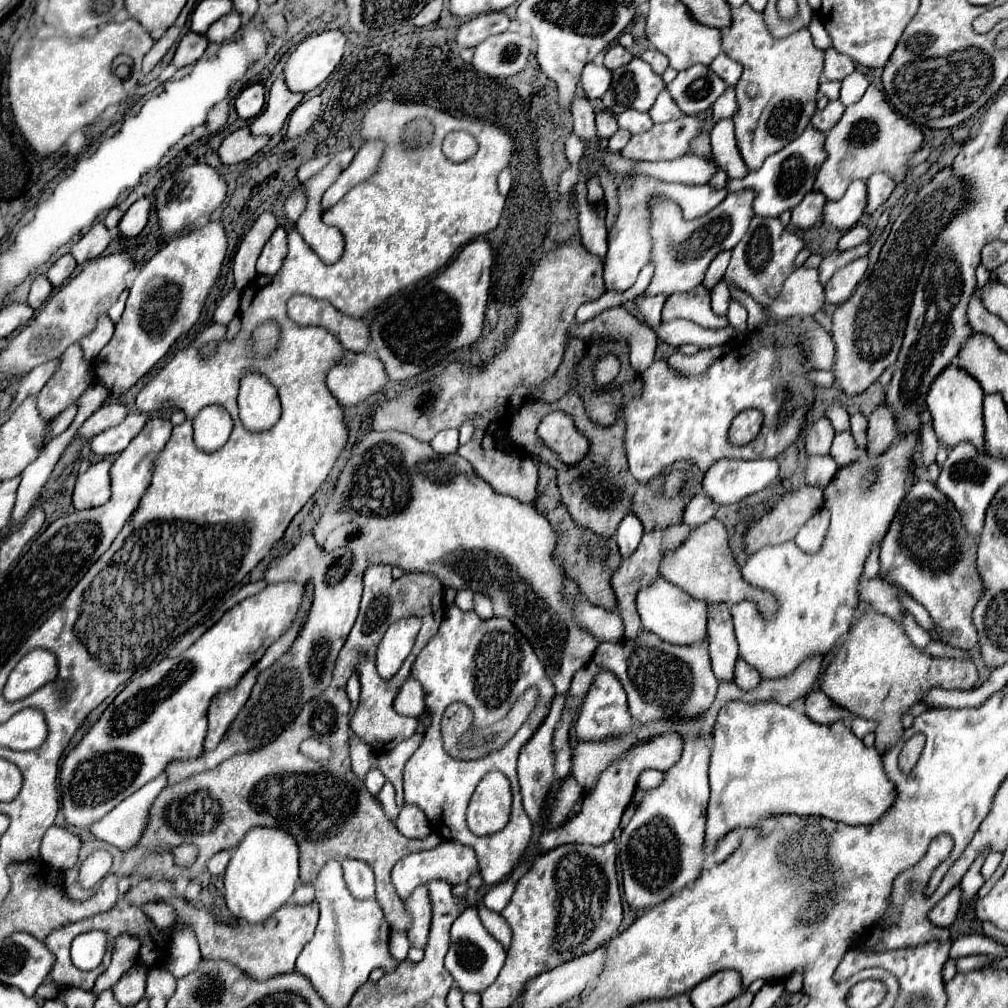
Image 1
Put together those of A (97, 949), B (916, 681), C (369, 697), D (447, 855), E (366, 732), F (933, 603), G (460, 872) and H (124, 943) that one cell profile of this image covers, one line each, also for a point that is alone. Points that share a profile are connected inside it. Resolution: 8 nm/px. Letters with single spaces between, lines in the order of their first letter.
A
B
C E
D G
F
H

